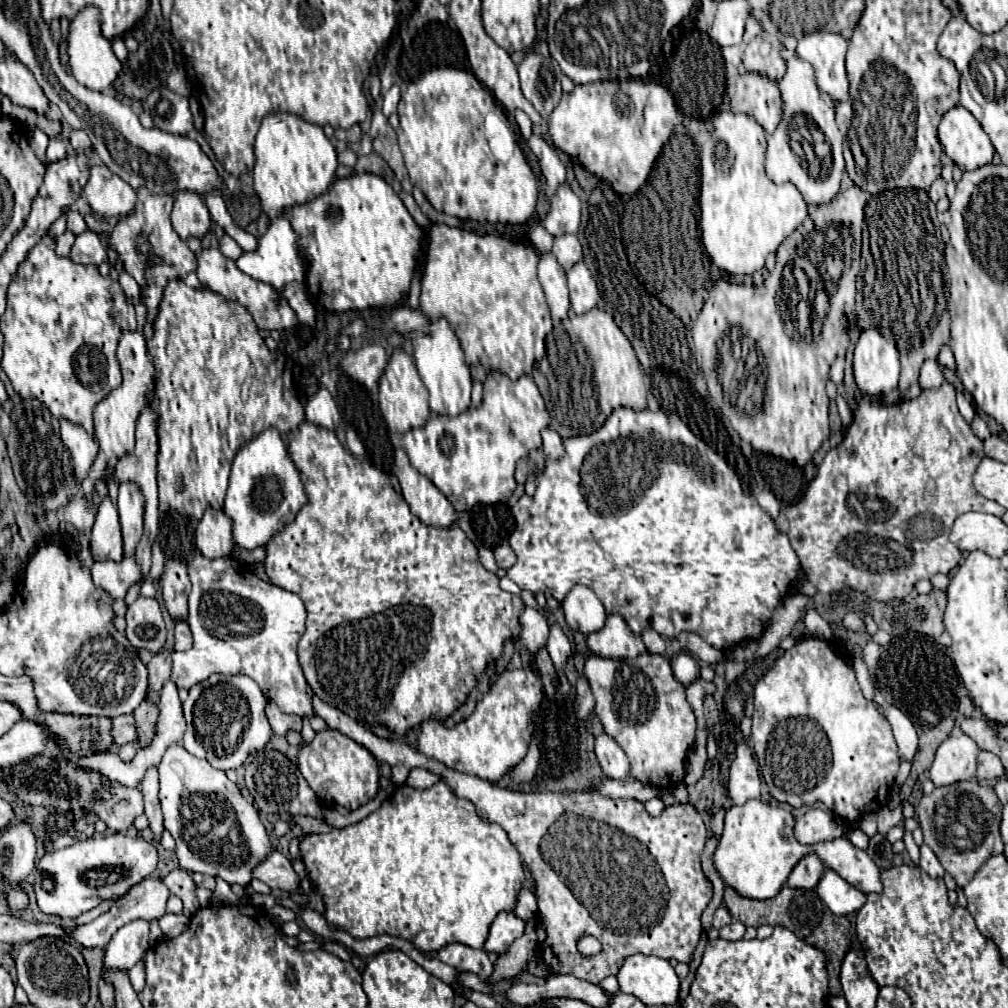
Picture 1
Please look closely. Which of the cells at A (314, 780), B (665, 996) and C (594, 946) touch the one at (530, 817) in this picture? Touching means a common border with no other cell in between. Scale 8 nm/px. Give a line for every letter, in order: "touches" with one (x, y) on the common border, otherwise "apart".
A: touches (356, 742)
B: touches (642, 954)
C: touches (593, 954)

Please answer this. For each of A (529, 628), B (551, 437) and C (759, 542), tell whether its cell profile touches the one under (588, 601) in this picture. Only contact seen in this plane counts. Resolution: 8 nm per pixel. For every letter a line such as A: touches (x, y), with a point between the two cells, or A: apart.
A: apart
B: apart
C: touches (594, 594)

